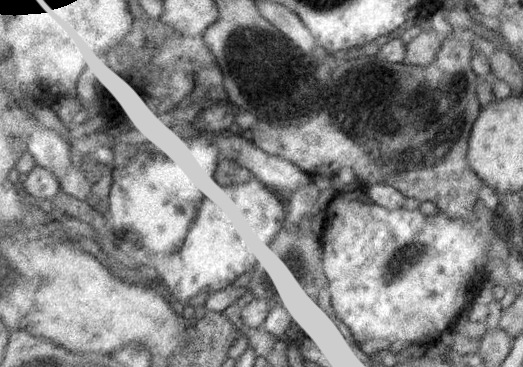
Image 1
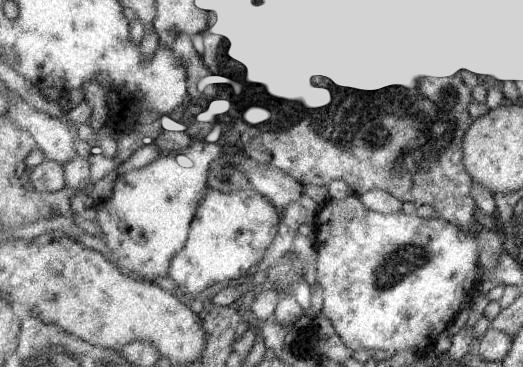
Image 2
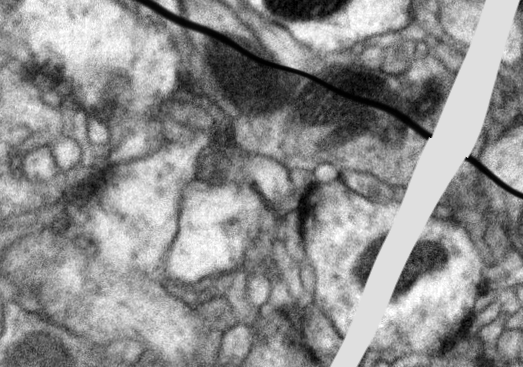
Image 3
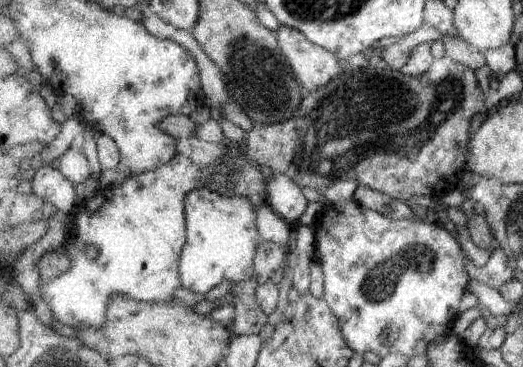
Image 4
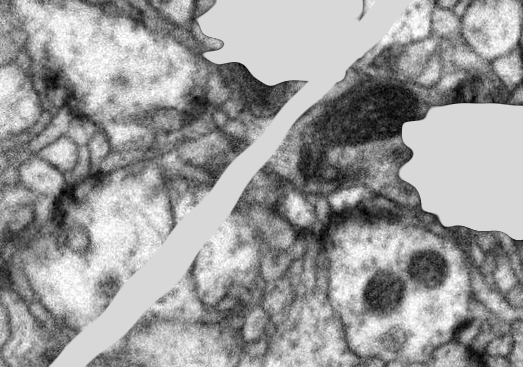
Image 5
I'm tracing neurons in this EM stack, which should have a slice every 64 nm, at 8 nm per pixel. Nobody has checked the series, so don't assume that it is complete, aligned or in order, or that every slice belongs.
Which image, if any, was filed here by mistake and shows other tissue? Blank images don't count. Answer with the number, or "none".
none

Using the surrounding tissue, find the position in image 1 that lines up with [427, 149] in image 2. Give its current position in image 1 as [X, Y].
[435, 142]

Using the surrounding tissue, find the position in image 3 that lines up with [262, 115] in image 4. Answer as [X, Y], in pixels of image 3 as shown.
[250, 101]

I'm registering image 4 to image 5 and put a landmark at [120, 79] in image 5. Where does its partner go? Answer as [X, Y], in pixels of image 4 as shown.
[125, 84]

